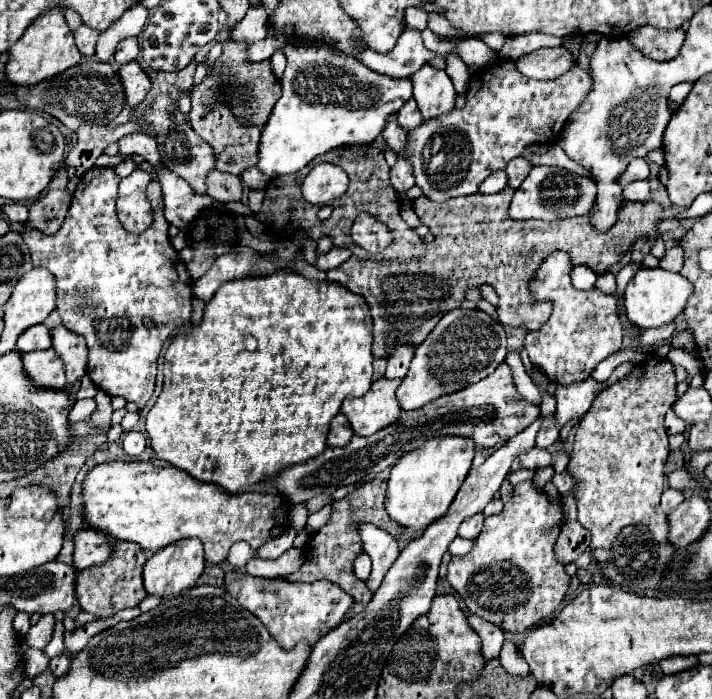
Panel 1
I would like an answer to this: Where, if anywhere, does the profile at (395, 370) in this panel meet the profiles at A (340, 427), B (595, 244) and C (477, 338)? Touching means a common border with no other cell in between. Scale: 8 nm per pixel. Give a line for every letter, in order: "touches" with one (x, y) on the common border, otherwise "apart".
A: apart
B: touches (398, 341)
C: touches (410, 362)

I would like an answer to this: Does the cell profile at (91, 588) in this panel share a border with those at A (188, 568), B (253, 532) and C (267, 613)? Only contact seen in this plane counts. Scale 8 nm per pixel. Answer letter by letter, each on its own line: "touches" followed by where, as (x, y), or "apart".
A: touches (142, 578)
B: touches (124, 540)
C: apart

